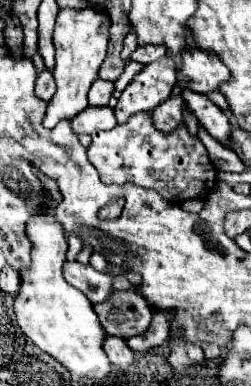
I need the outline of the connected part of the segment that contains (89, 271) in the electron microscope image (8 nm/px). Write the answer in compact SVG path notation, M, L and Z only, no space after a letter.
M66 262L66 276L68 276L68 284L82 290L92 304L108 300L108 296L114 292L112 276L96 272L90 264Z

